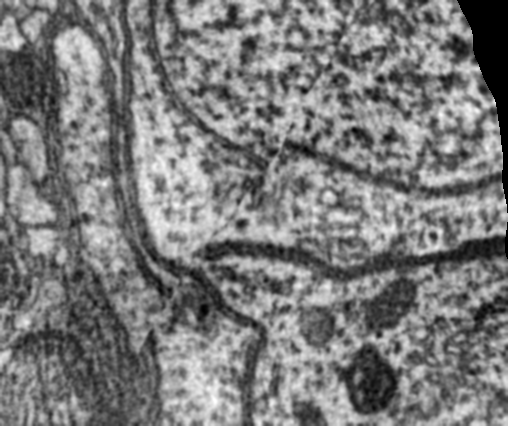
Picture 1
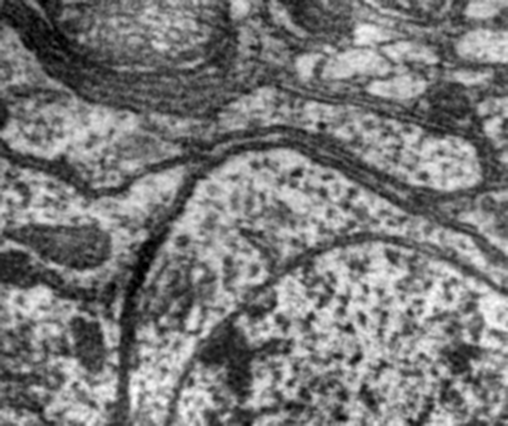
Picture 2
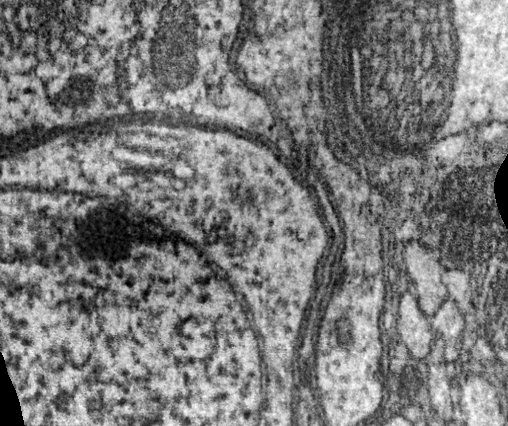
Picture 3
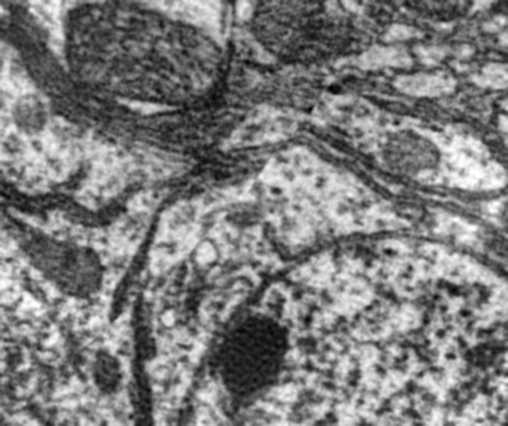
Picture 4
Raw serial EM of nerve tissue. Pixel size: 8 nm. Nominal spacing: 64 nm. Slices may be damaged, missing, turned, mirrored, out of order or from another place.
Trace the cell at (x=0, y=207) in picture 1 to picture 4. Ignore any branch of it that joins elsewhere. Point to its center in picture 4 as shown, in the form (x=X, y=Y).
(x=397, y=32)

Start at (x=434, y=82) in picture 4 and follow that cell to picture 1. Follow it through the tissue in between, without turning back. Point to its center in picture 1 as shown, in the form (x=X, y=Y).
(x=28, y=135)

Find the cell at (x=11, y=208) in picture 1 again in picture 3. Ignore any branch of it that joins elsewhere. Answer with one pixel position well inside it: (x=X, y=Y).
(x=423, y=269)

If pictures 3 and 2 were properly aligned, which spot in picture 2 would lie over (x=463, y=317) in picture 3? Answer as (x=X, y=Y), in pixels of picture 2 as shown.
(x=406, y=42)

